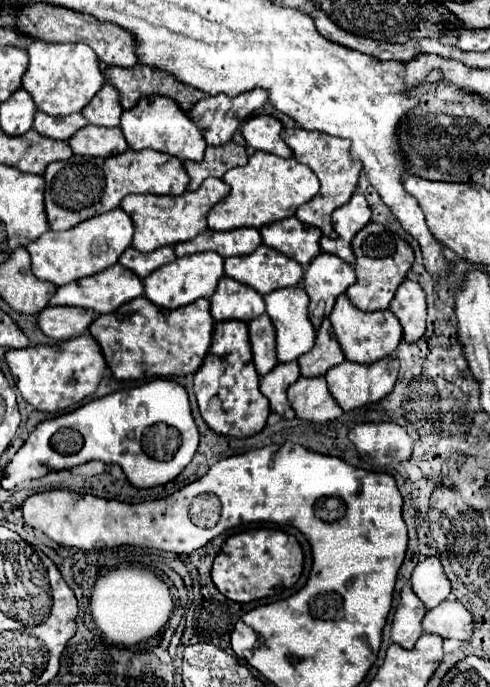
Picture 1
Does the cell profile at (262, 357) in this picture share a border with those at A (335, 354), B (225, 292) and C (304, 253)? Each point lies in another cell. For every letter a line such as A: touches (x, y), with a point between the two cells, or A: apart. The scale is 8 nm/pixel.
A: apart
B: touches (256, 317)
C: apart

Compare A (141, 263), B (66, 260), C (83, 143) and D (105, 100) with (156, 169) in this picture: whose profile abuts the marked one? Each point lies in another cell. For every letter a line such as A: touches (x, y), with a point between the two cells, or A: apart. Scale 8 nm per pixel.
A: apart
B: touches (82, 221)
C: touches (99, 157)
D: apart

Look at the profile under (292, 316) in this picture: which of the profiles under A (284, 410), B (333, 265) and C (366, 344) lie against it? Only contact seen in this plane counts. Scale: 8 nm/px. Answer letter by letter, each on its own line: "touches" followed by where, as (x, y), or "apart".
A: touches (286, 362)
B: touches (308, 306)
C: apart

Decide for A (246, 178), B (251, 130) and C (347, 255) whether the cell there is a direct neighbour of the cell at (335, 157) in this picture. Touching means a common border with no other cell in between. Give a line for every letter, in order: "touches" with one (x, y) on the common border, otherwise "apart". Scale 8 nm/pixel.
A: touches (314, 174)
B: touches (286, 142)
C: touches (330, 218)

